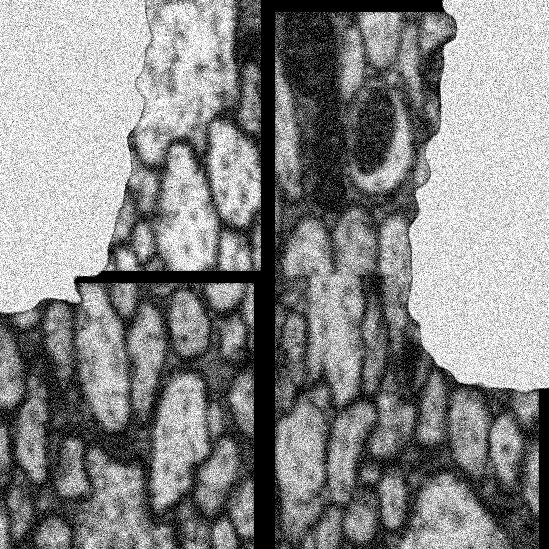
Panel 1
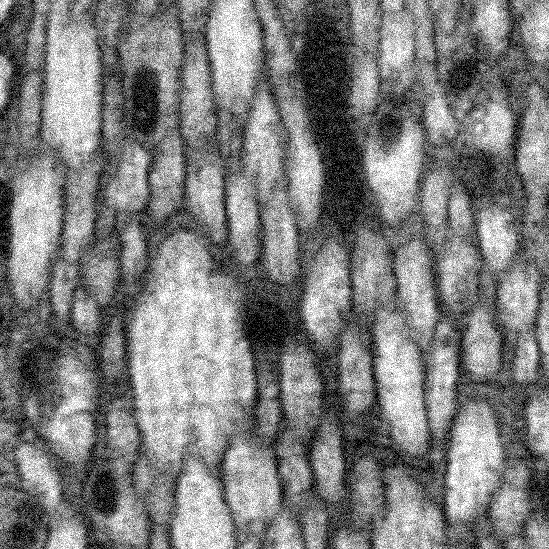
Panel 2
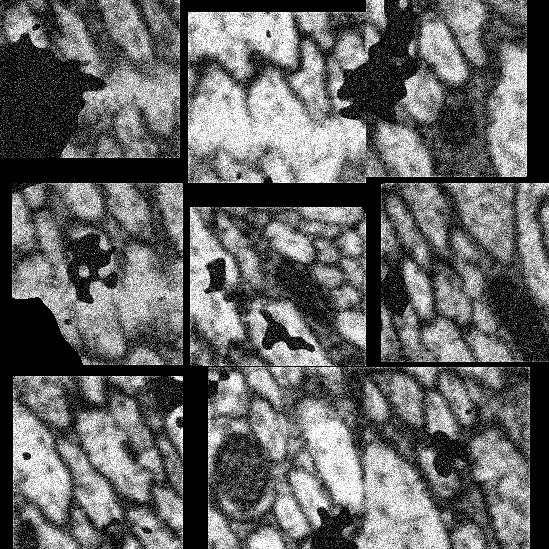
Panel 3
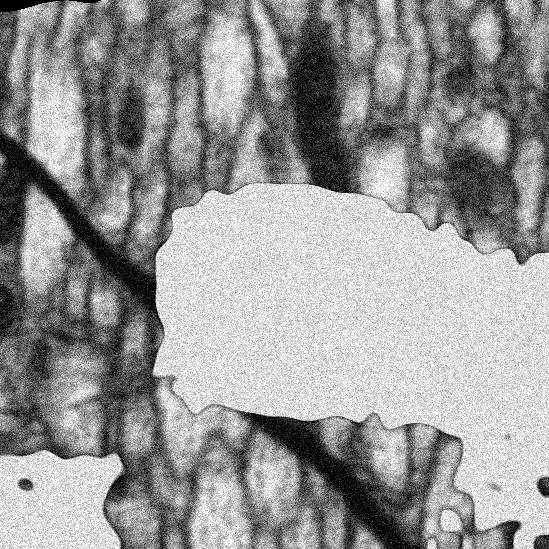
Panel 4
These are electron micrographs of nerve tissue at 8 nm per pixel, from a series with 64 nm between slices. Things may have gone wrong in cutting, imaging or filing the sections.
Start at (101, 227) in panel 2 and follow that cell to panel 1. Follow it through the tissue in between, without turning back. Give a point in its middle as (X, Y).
(369, 474)

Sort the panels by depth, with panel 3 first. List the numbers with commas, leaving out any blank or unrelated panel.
3, 4, 2, 1

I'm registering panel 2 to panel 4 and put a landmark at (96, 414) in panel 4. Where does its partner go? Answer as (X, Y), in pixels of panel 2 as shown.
(84, 427)

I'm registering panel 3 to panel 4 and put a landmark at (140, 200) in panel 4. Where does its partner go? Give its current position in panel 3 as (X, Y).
(152, 512)

